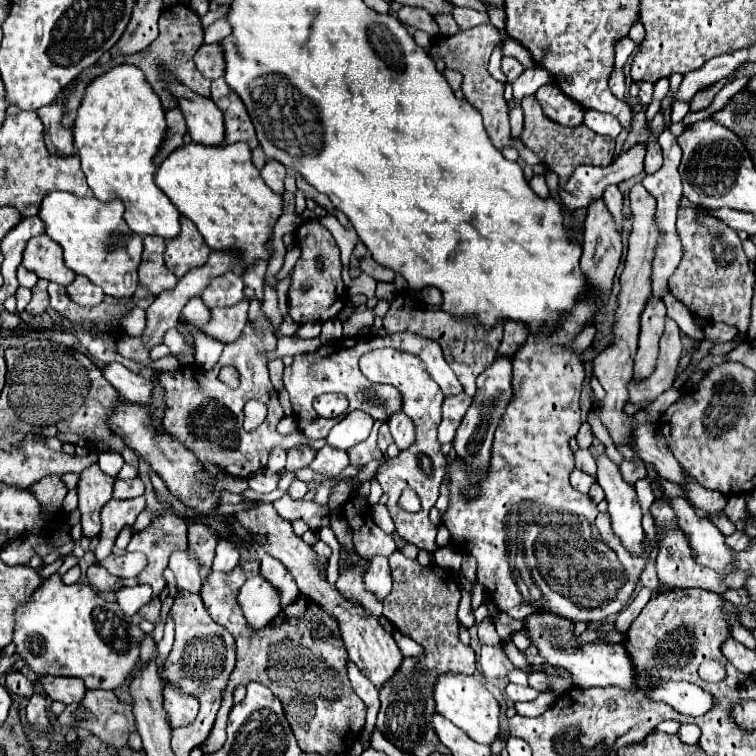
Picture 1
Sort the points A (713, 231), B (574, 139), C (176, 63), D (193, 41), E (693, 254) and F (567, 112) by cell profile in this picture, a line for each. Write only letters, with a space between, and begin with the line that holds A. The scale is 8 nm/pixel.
A E
B
C D
F

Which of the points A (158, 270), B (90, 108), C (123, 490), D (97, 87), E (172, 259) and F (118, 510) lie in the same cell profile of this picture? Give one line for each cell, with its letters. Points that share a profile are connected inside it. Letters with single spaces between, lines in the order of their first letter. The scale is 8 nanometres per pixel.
A
B D
C
E
F

